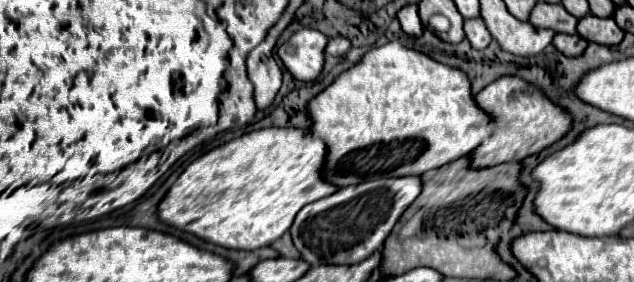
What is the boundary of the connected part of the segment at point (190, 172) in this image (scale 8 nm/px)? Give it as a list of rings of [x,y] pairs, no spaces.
[[[263,128],[243,134],[241,138],[209,150],[207,154],[193,160],[185,170],[181,170],[181,174],[157,204],[157,218],[221,248],[257,250],[269,246],[289,230],[295,214],[305,204],[337,190],[337,186],[327,184],[321,176],[323,158],[325,144],[311,138],[303,128]]]

